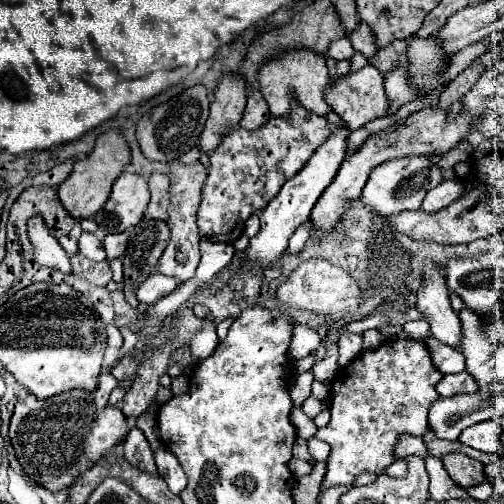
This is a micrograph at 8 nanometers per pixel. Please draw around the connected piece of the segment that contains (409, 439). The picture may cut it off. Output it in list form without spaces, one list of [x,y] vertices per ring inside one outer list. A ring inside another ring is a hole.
[[[403,434],[400,437],[400,444],[396,446],[396,458],[406,458],[406,456],[418,456],[422,460],[428,458],[428,450],[423,438],[410,434]]]

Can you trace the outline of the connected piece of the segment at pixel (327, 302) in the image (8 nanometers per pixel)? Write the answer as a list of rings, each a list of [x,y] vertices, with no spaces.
[[[310,258],[302,262],[282,284],[278,284],[276,298],[278,302],[290,308],[302,308],[302,310],[318,312],[318,314],[340,316],[340,314],[352,314],[360,308],[362,290],[358,282],[352,280],[352,276],[344,268],[338,268],[332,262],[322,258]]]

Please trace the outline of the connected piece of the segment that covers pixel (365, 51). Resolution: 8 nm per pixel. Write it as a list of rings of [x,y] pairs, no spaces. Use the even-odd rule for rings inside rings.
[[[358,24],[356,26],[356,32],[352,32],[350,42],[352,42],[354,50],[360,52],[366,60],[372,60],[372,56],[378,50],[376,44],[374,44],[374,40],[372,40],[372,32],[368,32],[368,26],[366,24]]]

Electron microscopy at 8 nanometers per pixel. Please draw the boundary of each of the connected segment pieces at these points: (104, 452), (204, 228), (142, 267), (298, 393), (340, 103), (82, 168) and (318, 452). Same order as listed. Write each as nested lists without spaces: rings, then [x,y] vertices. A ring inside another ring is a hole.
[[[166,324],[158,336],[152,338],[150,344],[138,348],[134,356],[124,356],[114,362],[106,372],[100,374],[100,382],[96,392],[86,392],[80,388],[62,392],[48,400],[38,400],[32,394],[22,394],[16,402],[12,420],[10,420],[10,442],[22,464],[22,470],[40,482],[50,492],[70,490],[74,480],[78,480],[86,470],[90,470],[98,460],[110,456],[110,452],[118,450],[124,442],[130,426],[120,408],[110,406],[108,398],[114,388],[128,390],[138,374],[138,368],[154,356],[154,352],[162,350],[162,346],[172,344],[176,336],[176,326]]]
[[[292,108],[292,116],[272,116],[252,132],[244,128],[232,130],[220,142],[216,152],[210,154],[212,168],[204,182],[196,214],[200,236],[212,242],[234,242],[242,234],[250,214],[258,208],[266,208],[284,182],[304,168],[316,148],[324,144],[330,134],[328,120],[322,116],[308,116],[304,108]]]
[[[142,220],[140,224],[134,226],[134,230],[130,232],[130,240],[128,240],[128,248],[124,254],[124,296],[128,300],[130,306],[138,306],[136,300],[136,288],[150,276],[154,274],[154,266],[162,256],[162,250],[166,248],[170,240],[170,230],[168,224],[160,224],[158,220]]]
[[[312,370],[296,376],[296,380],[292,382],[292,386],[290,386],[290,398],[292,398],[292,402],[294,402],[296,406],[302,406],[302,402],[310,396],[310,386],[312,386],[312,382],[314,382]]]
[[[372,64],[364,66],[362,70],[354,74],[346,74],[340,80],[332,80],[330,84],[332,88],[328,88],[328,102],[332,104],[332,110],[346,122],[350,130],[358,130],[364,124],[380,116],[386,116],[390,110],[390,102],[384,92],[384,84],[382,84],[382,74]]]
[[[108,130],[106,134],[98,136],[94,150],[84,160],[78,160],[74,164],[72,174],[64,180],[64,184],[58,186],[58,198],[62,206],[66,208],[66,212],[78,220],[96,216],[106,204],[114,180],[122,174],[128,162],[130,162],[130,150],[128,150],[124,136],[118,130]]]
[[[310,438],[308,440],[308,452],[310,452],[314,462],[326,462],[330,448],[328,448],[328,444],[324,444],[324,442],[316,440],[316,438]]]

